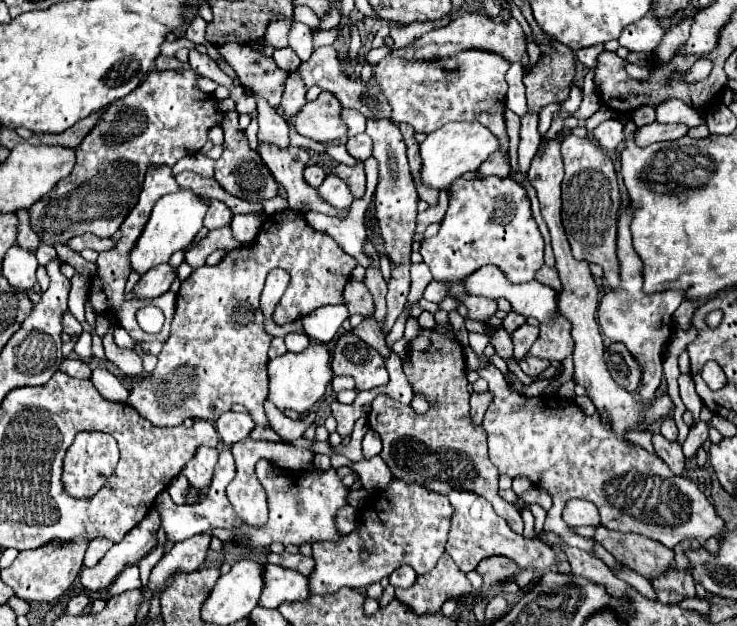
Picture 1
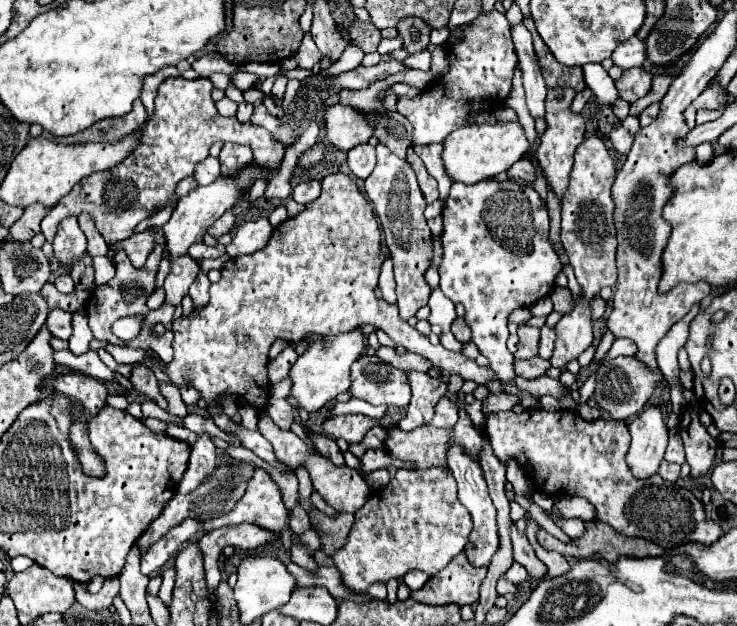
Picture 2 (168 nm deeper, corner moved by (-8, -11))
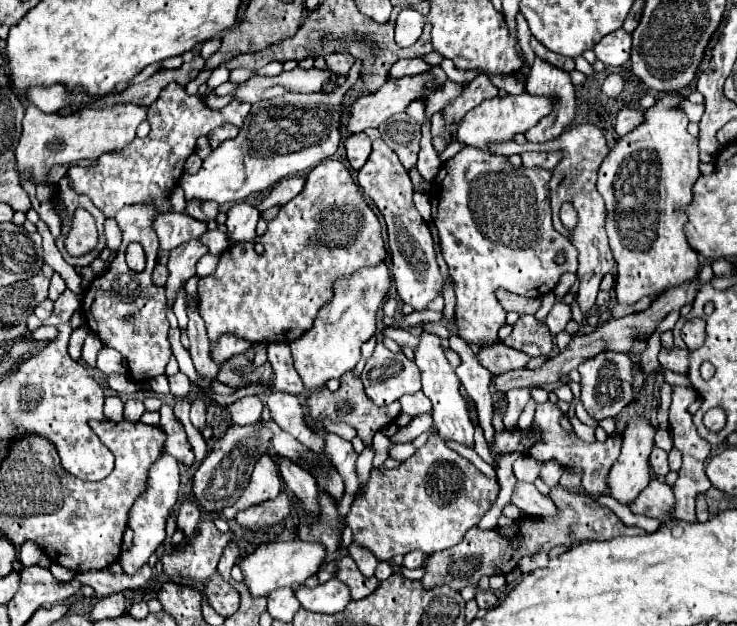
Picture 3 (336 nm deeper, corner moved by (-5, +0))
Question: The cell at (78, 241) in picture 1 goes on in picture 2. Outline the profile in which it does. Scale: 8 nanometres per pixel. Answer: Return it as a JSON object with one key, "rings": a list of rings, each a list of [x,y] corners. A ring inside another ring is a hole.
{"rings":[[[154,228],[154,232],[144,230],[144,232],[140,232],[136,236],[130,236],[122,242],[114,244],[114,246],[110,244],[108,246],[108,258],[112,258],[112,252],[126,252],[134,266],[142,266],[156,242],[162,244],[162,230],[160,228]]]}

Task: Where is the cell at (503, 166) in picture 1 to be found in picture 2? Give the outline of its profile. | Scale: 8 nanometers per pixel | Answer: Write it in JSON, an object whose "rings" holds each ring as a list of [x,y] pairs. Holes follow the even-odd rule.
{"rings":[[[522,158],[518,162],[514,162],[510,168],[508,168],[508,178],[522,178],[526,182],[532,182],[534,180],[534,166],[528,158]]]}

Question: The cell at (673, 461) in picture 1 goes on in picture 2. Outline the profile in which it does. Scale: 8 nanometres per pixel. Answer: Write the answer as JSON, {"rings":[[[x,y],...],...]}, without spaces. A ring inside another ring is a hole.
{"rings":[[[662,460],[658,474],[660,474],[664,480],[668,480],[668,482],[676,482],[676,480],[680,478],[680,464],[674,464],[674,462],[666,462],[666,460]]]}

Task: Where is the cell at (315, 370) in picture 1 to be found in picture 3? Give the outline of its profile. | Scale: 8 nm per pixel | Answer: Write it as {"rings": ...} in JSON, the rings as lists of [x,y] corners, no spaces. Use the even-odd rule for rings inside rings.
{"rings":[[[385,263],[357,269],[347,279],[335,279],[333,297],[319,309],[315,325],[303,333],[303,337],[291,341],[295,369],[301,375],[307,391],[319,391],[325,387],[325,381],[339,379],[357,365],[361,345],[377,331],[377,309],[387,299],[389,289],[391,275]]]}

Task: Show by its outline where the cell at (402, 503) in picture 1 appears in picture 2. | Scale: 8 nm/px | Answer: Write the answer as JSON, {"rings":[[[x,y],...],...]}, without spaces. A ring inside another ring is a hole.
{"rings":[[[398,470],[396,476],[356,512],[356,520],[346,544],[332,556],[340,570],[342,584],[364,594],[368,586],[396,578],[410,570],[422,570],[436,576],[466,546],[470,534],[470,514],[456,496],[456,484],[448,470]]]}

